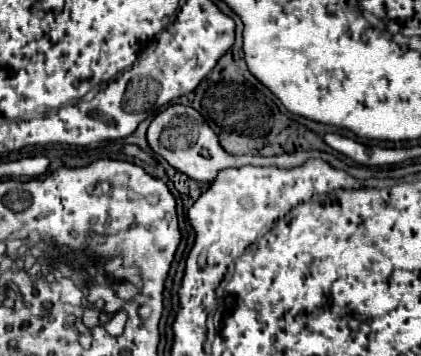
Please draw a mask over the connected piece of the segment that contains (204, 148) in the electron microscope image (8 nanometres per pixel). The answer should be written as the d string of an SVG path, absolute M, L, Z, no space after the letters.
M172 104L172 106L164 108L162 112L158 112L154 116L154 120L148 126L148 144L156 154L160 154L178 172L182 172L188 178L198 180L198 182L214 182L214 176L218 176L220 170L242 168L246 164L282 168L282 156L272 156L272 158L264 158L264 156L238 156L238 158L228 156L222 150L222 146L218 142L218 136L206 124L206 120L200 116L200 112L196 112L194 108L184 106L184 104Z

